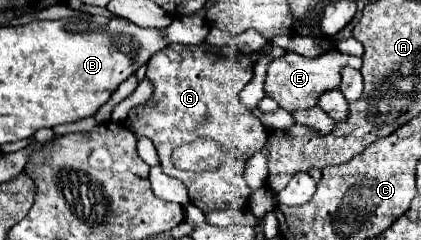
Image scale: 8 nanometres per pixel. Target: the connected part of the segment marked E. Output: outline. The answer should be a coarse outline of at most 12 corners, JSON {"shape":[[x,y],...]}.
{"shape":[[329,51],[269,64],[265,94],[287,112],[315,108],[361,58]]}

